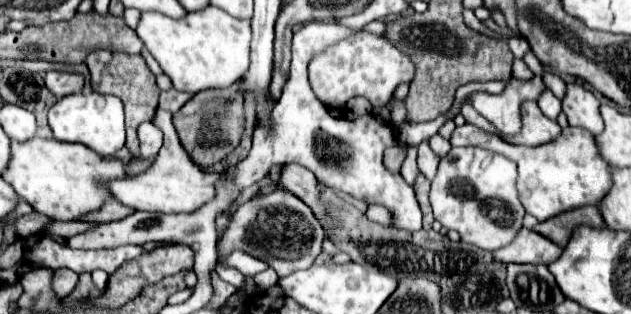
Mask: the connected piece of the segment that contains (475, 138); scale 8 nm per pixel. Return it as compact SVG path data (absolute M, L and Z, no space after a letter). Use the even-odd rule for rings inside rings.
M464 124L454 130L450 138L452 146L480 146L496 150L518 164L518 194L520 202L524 204L526 212L536 216L540 222L546 222L562 212L582 208L582 206L598 206L604 196L612 188L612 166L602 158L596 138L586 130L576 130L572 126L564 128L556 142L538 146L538 148L524 148L512 146L504 142L496 134L488 134L476 126Z

